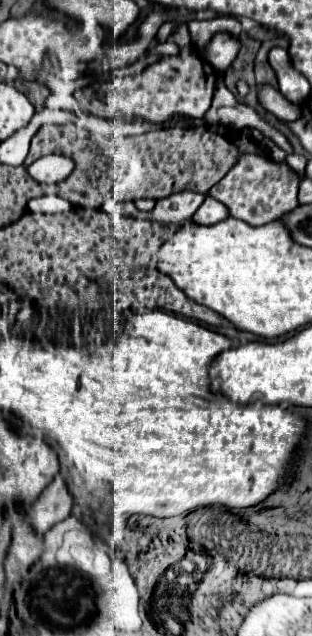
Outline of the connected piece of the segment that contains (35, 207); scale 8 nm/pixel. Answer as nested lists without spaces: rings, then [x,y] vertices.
[[[44,195],[44,197],[29,200],[27,208],[32,213],[64,213],[72,209],[72,203],[58,195]]]

